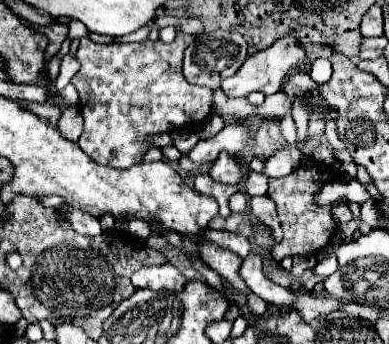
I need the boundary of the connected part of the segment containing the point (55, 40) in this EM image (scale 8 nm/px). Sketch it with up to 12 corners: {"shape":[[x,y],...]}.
{"shape":[[61,23],[29,25],[49,39],[45,67],[59,53],[69,27]]}

